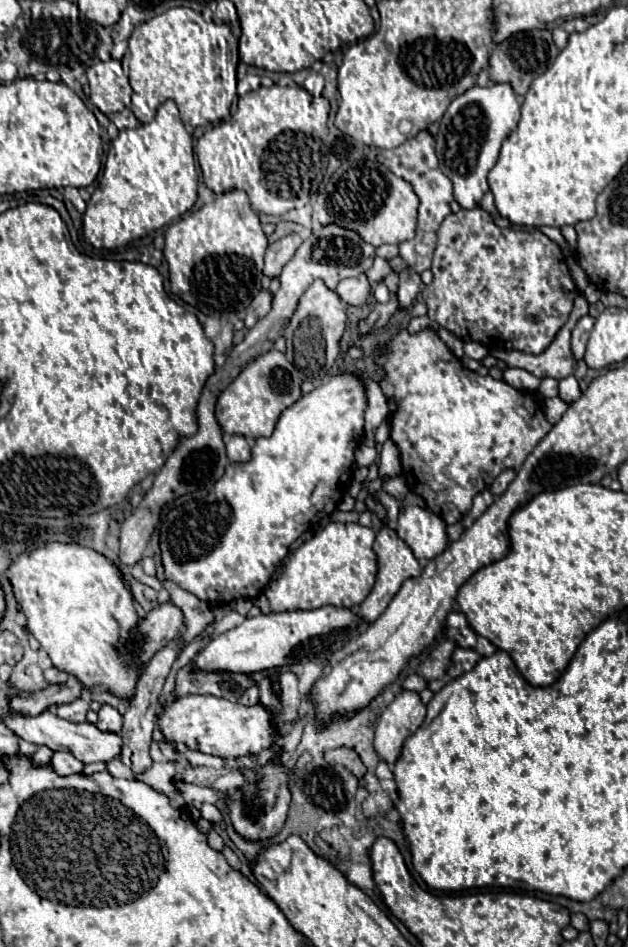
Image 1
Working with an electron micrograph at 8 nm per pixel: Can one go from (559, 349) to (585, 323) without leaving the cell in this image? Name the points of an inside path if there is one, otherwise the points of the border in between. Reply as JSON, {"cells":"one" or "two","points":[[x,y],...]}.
{"cells":"two","points":[[576,362],[571,351],[570,340],[572,330],[574,329],[574,326],[577,324],[577,321],[579,321],[581,317],[584,317],[589,313]]}

